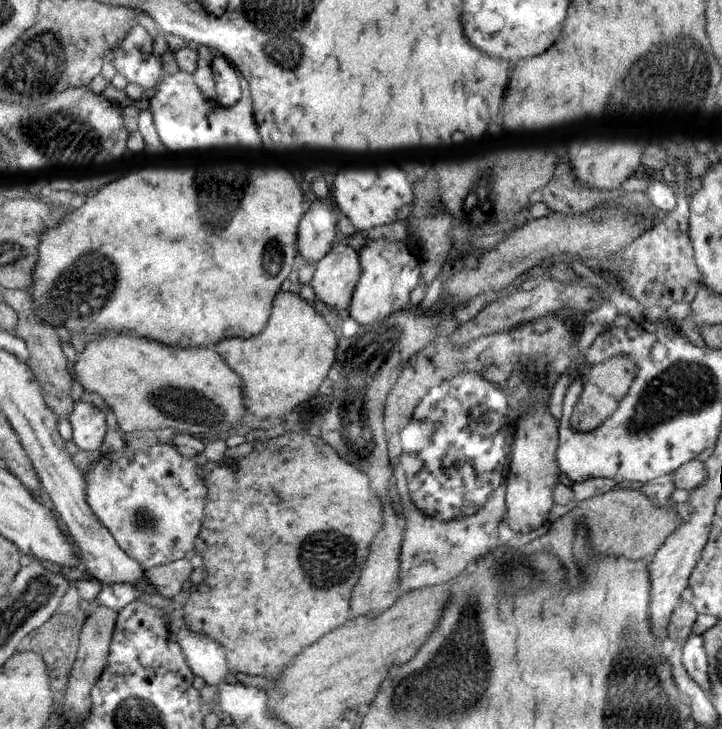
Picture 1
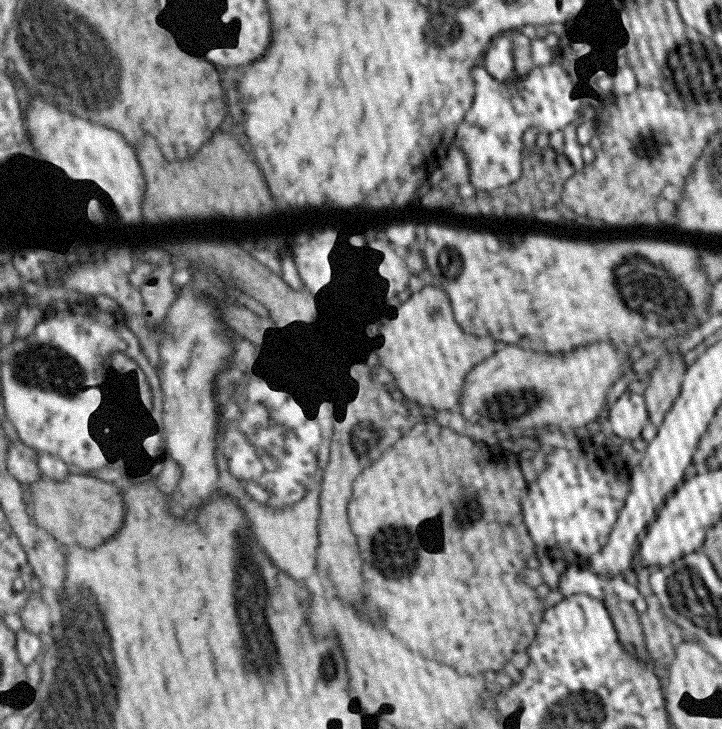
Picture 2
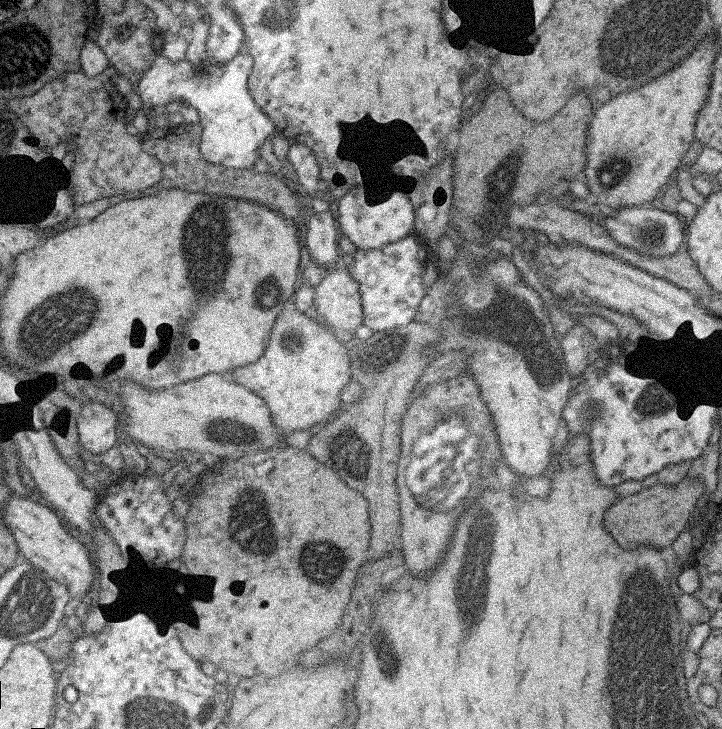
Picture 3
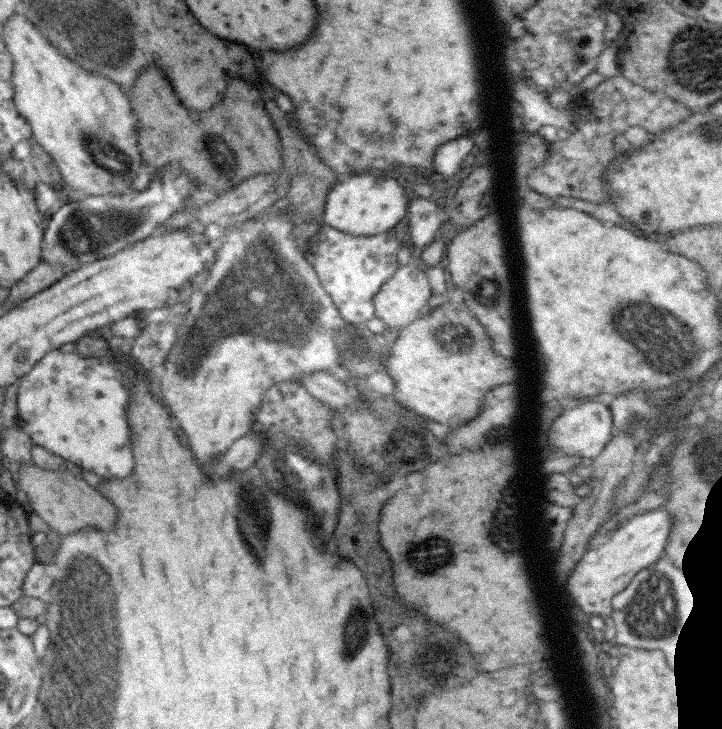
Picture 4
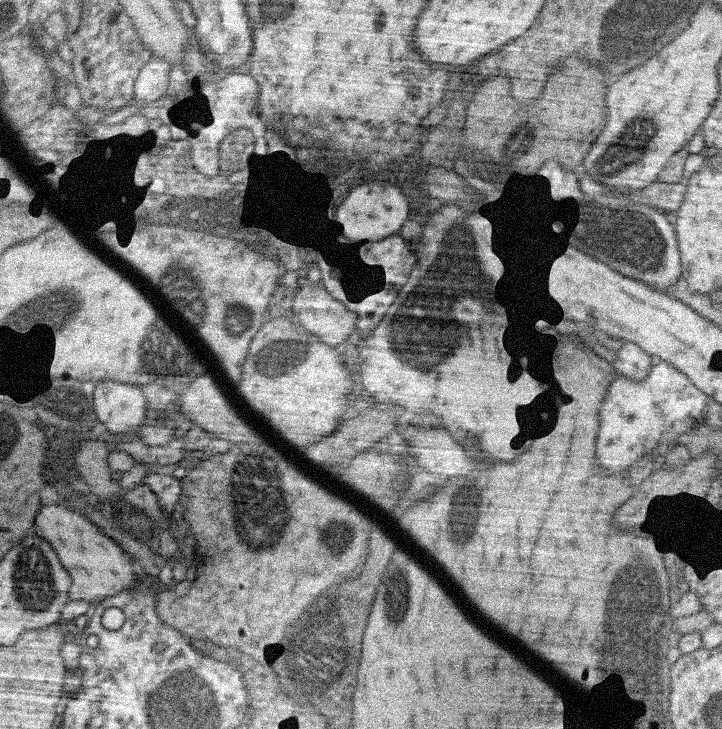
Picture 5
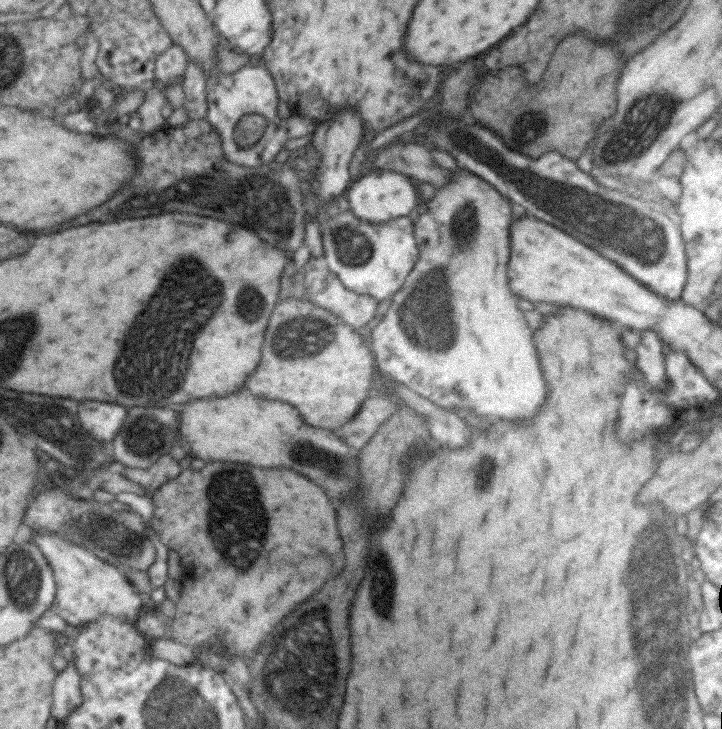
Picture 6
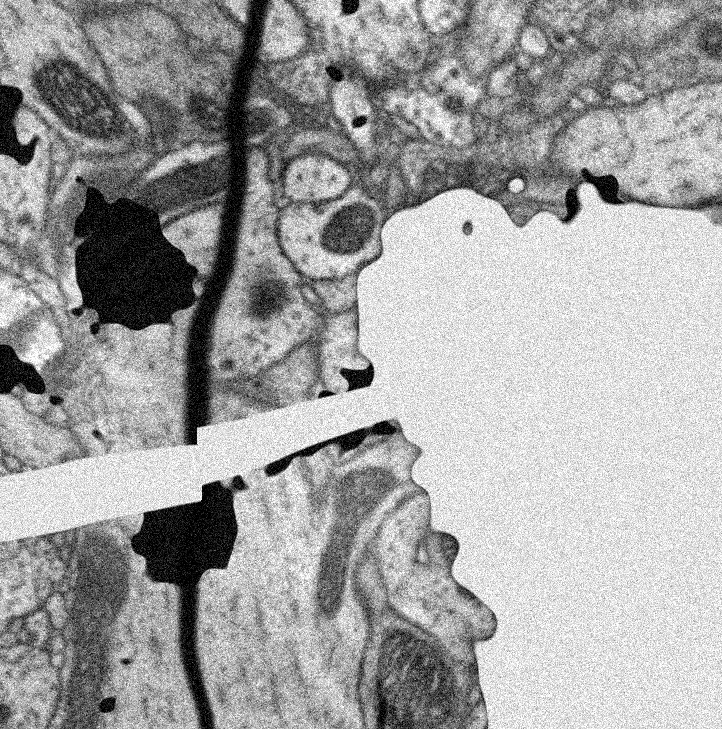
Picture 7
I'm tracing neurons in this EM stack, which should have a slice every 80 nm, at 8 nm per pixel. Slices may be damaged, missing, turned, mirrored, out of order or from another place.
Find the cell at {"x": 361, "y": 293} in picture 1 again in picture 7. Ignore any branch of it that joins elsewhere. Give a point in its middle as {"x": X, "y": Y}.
{"x": 327, "y": 240}

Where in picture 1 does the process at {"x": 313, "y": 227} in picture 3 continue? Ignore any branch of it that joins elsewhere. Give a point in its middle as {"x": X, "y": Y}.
{"x": 316, "y": 235}

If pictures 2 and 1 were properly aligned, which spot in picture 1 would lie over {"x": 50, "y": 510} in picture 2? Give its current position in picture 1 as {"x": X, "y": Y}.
{"x": 670, "y": 515}

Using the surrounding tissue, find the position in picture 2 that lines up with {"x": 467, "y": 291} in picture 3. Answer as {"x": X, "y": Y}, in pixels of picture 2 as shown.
{"x": 255, "y": 252}

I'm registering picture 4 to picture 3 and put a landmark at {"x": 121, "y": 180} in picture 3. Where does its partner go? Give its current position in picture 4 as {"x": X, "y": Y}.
{"x": 573, "y": 184}

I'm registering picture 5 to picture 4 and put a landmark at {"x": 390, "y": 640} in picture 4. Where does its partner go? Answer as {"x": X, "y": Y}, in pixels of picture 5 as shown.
{"x": 361, "y": 630}

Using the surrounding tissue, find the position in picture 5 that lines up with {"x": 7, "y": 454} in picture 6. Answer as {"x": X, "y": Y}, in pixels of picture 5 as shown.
{"x": 21, "y": 440}

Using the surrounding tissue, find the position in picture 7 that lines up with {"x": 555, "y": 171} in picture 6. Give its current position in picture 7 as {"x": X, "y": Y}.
{"x": 185, "y": 161}

